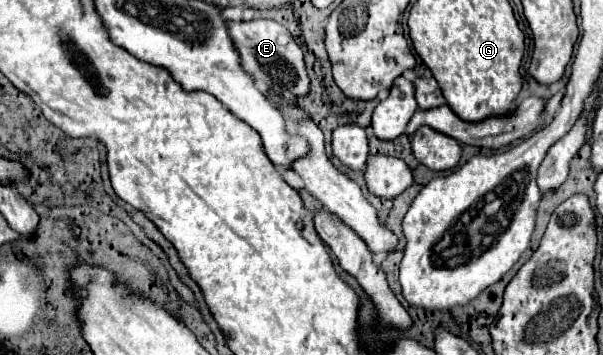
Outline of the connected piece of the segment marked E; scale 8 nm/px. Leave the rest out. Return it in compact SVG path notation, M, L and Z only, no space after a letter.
M257 19L257 21L227 21L231 39L235 41L235 47L241 55L243 67L255 77L255 81L265 83L267 87L287 93L291 97L305 97L309 93L309 75L303 63L303 53L291 33L275 21L267 19Z

